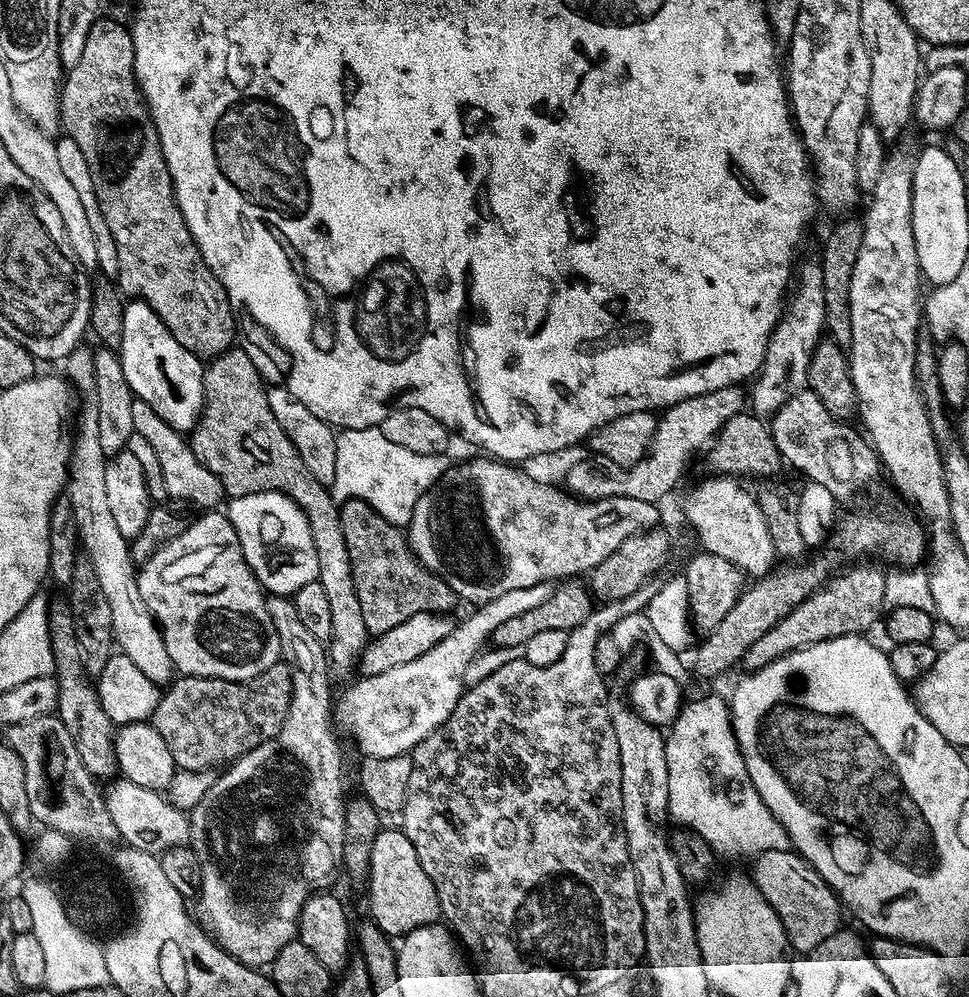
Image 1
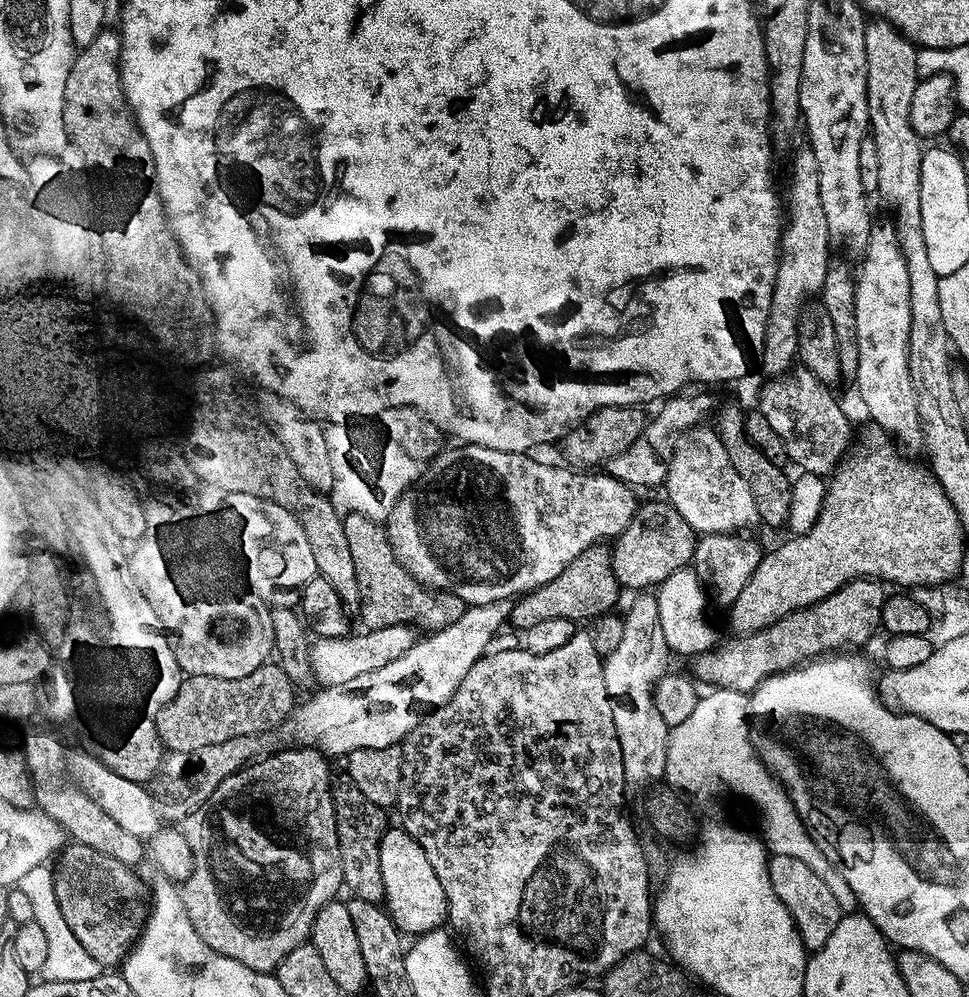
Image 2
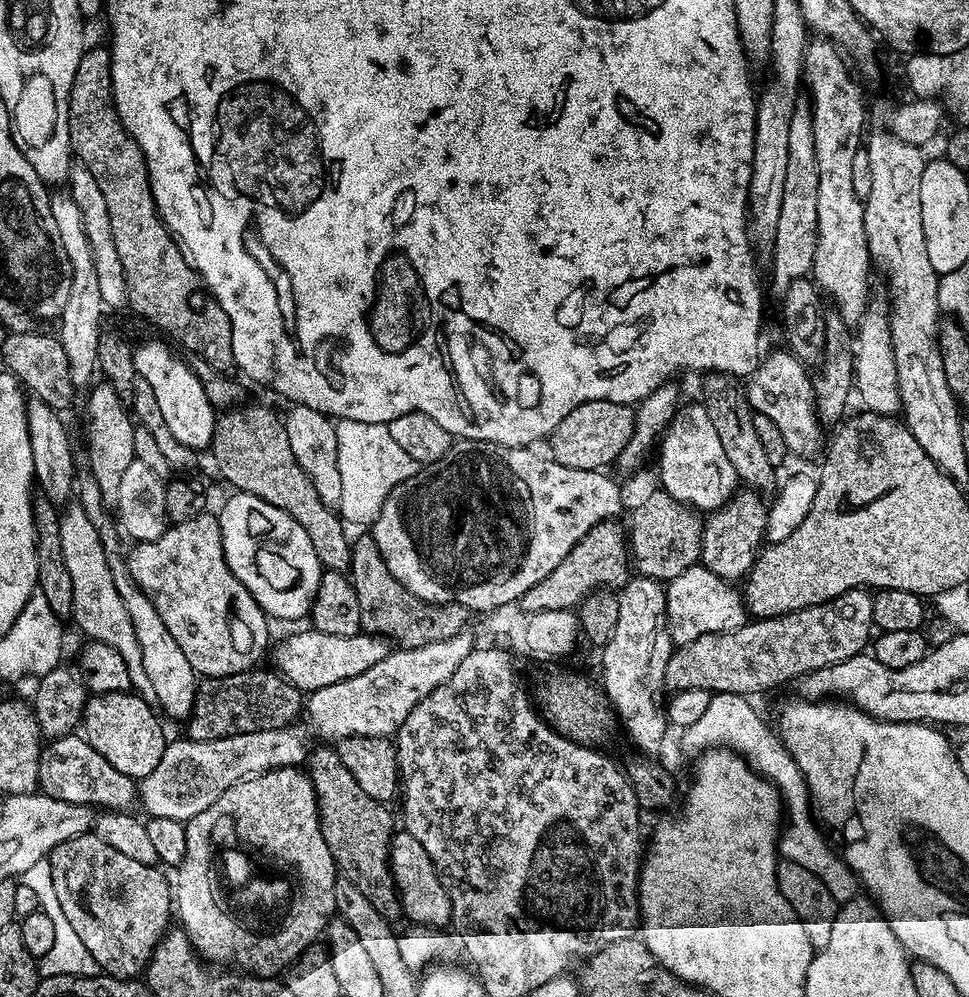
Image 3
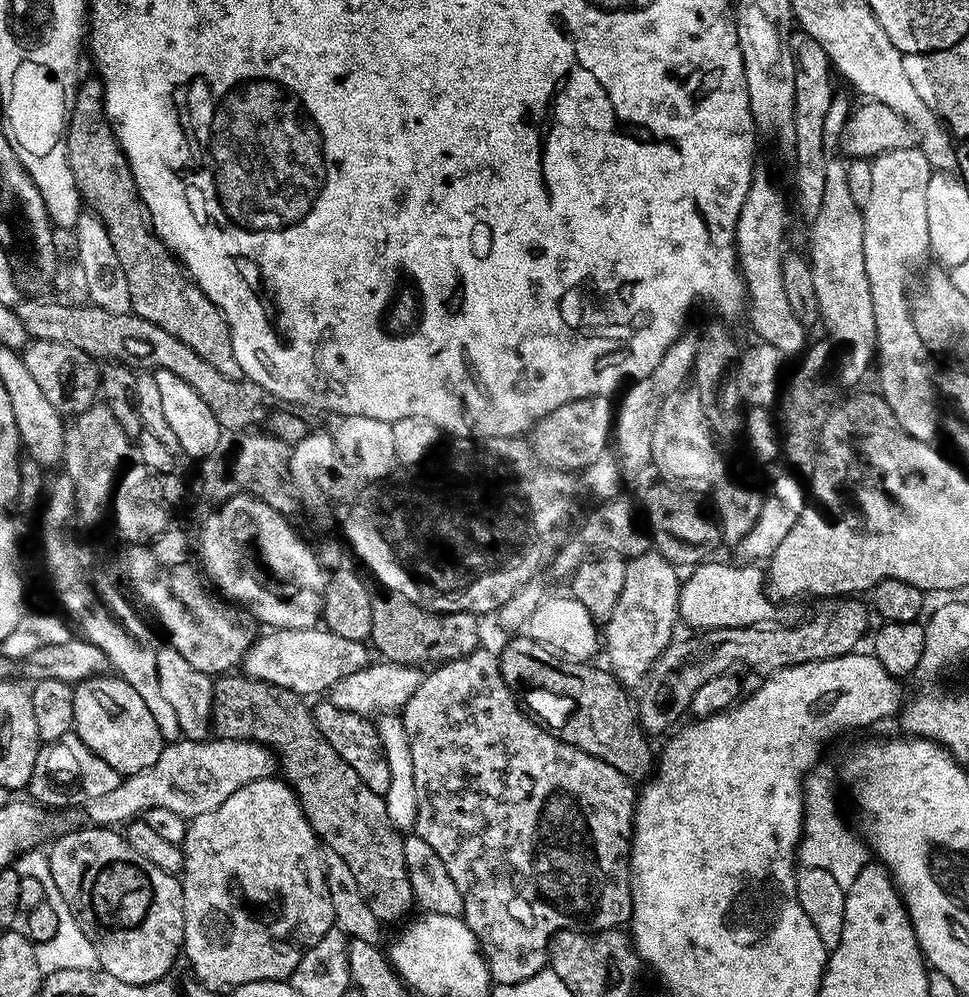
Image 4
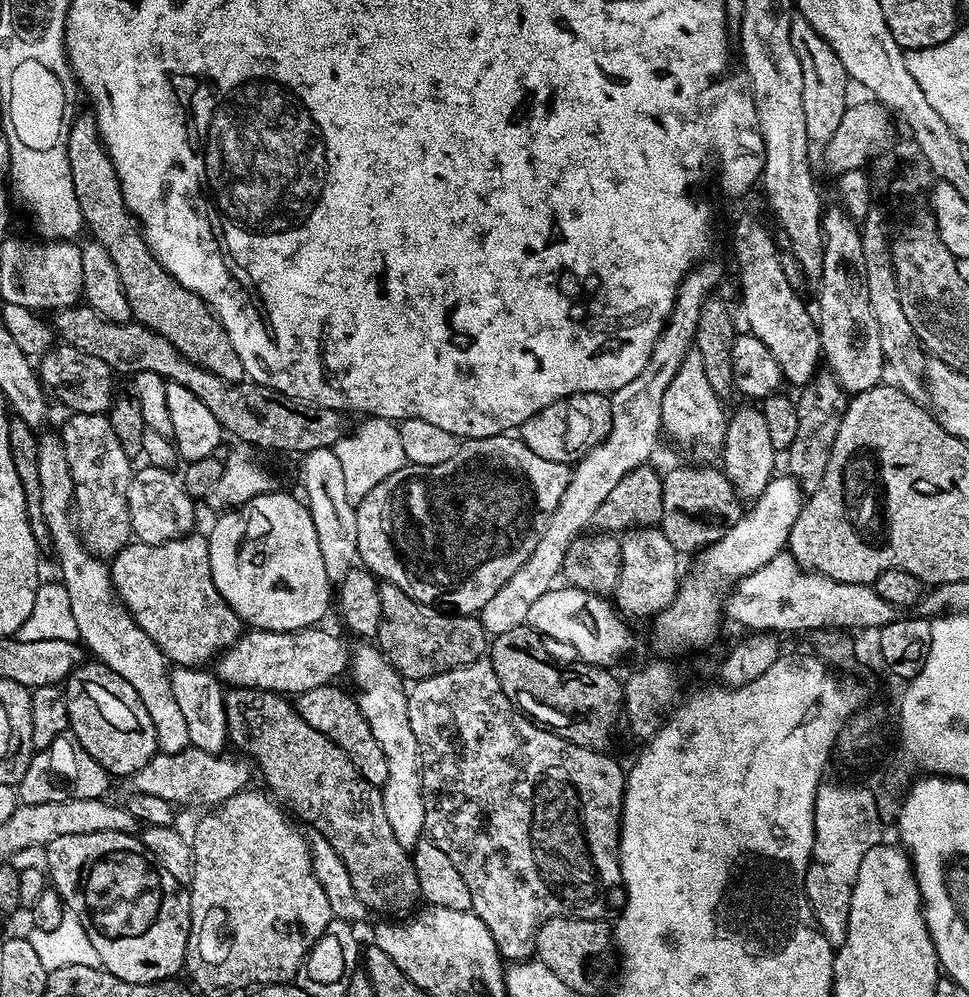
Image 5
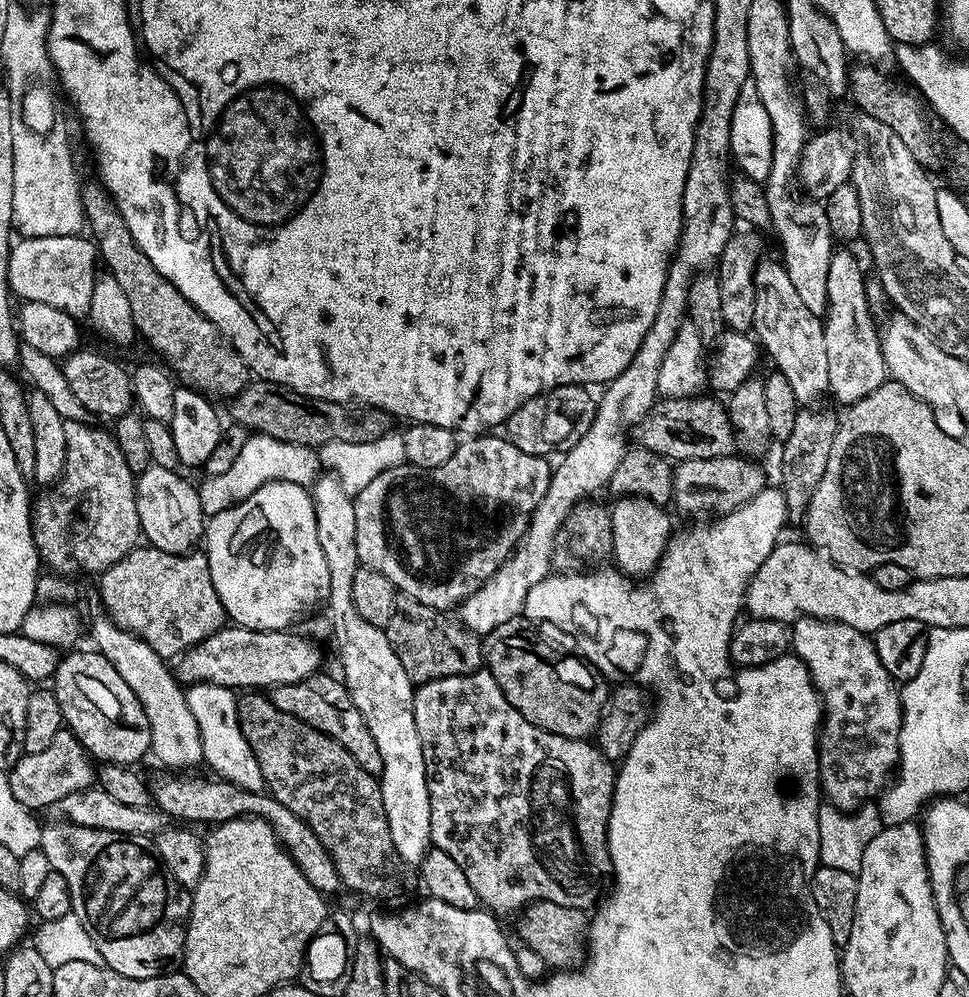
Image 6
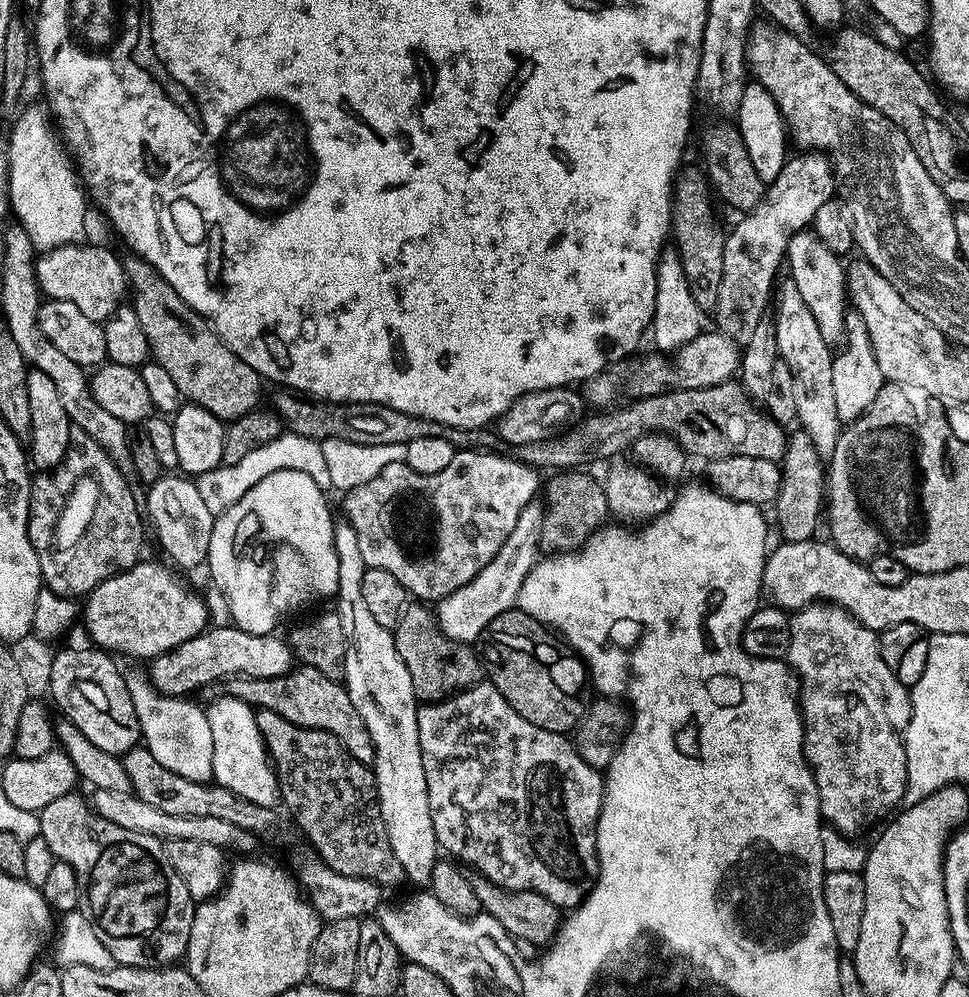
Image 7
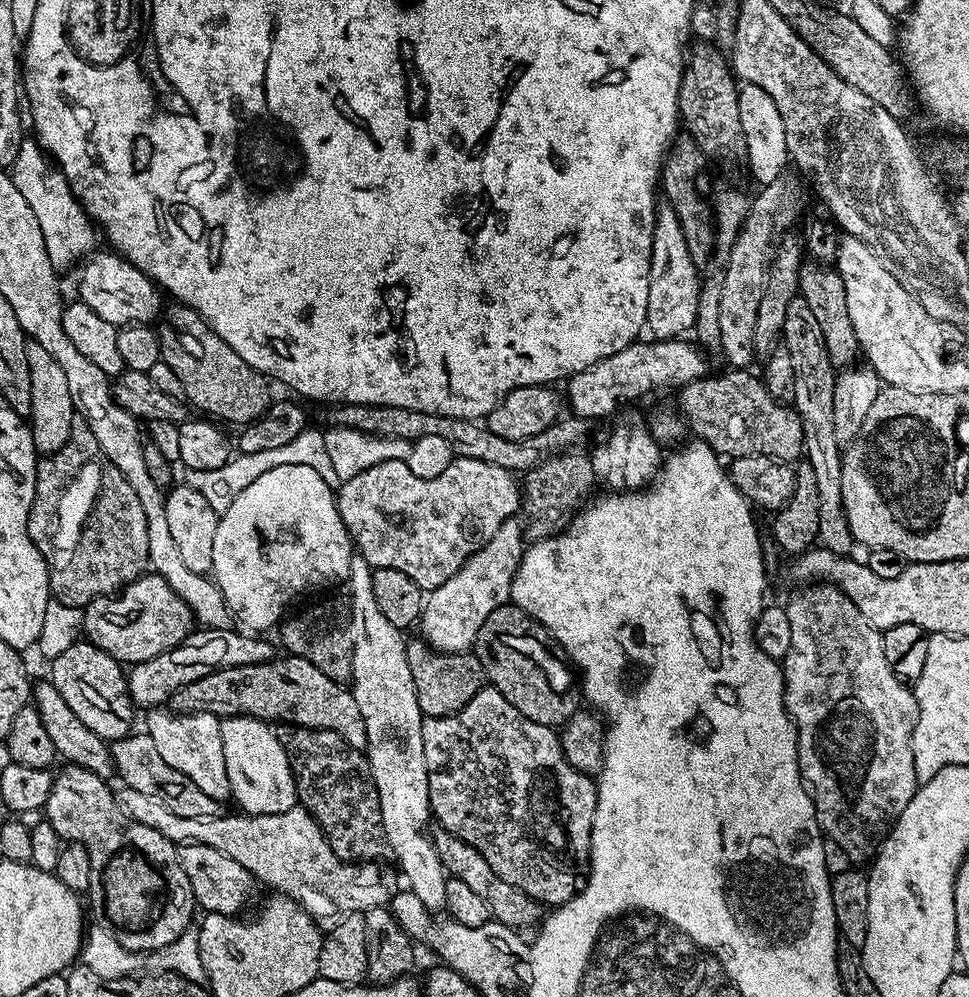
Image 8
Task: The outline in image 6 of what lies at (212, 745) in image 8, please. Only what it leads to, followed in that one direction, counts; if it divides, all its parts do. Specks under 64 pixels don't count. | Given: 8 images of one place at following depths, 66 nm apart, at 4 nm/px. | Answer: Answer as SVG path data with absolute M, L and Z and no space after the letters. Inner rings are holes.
M97 610L90 620L90 632L93 640L96 642L95 647L103 656L108 658L120 673L121 678L126 684L132 688L136 694L148 720L151 734L151 755L162 762L166 766L172 768L188 768L194 764L200 764L203 761L203 744L201 744L200 730L194 714L190 711L187 693L178 682L175 673L170 666L166 666L165 657L157 654L157 652L146 643L145 640L139 639L132 632L126 631L124 628L118 627L116 623L110 619L106 612Z

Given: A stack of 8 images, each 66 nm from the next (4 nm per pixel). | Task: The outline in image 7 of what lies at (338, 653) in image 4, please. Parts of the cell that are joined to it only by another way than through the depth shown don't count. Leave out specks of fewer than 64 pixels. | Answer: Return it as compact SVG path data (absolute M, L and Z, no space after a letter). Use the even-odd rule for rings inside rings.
M236 625L215 626L205 629L180 647L155 657L148 670L151 683L158 691L170 696L185 697L216 680L224 680L244 675L248 677L270 678L291 671L294 653L291 645L279 635L250 634Z

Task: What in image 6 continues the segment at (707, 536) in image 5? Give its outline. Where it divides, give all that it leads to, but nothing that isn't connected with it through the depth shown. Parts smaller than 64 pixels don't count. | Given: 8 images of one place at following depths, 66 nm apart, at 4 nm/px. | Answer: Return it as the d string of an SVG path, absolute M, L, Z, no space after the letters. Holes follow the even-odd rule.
M733 454L710 459L681 461L675 467L673 501L686 514L704 514L711 509L717 515L736 511L745 502L753 500L767 487L763 468L753 459Z

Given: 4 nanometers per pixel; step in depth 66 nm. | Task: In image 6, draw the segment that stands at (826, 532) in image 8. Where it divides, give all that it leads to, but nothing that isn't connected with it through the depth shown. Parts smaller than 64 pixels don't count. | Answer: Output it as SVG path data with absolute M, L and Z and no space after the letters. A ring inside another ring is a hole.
M761 259L755 270L756 301L754 302L754 336L765 353L772 355L775 371L785 375L793 387L799 403L804 406L816 406L824 395L829 395L829 359L826 358L826 334L824 320L812 313L812 308L800 297L801 289L790 282L790 274L786 274L783 263L779 259Z

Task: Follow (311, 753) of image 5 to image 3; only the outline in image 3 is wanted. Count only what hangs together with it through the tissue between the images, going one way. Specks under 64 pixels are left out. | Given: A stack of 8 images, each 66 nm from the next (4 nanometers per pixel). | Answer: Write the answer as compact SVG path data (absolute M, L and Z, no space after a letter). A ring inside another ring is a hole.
M276 670L260 671L201 679L196 689L196 707L186 721L187 739L213 740L239 732L289 727L295 721L292 719L302 712L301 690ZM320 747L324 748L317 750L316 760L307 761L306 771L312 777L312 785L316 787L322 838L326 838L326 846L330 846L330 854L336 859L337 869L342 876L361 890L383 919L396 922L396 919L401 919L402 909L390 862L394 835L391 807L362 791L354 774L346 770L335 747Z

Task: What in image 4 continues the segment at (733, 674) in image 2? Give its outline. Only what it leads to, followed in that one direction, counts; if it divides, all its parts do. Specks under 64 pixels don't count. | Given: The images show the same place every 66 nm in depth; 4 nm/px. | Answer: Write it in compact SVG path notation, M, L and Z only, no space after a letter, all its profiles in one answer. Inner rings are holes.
M837 599L835 602L829 603L832 604L829 608L814 613L809 620L804 620L801 624L777 623L775 626L755 624L745 628L709 628L701 631L699 635L688 634L692 636L686 637L685 640L673 639L672 643L666 646L666 650L662 650L662 654L652 664L652 671L647 675L646 683L639 689L638 723L640 727L652 738L662 735L667 728L673 727L672 729L675 729L681 723L680 715L689 711L689 704L698 688L710 679L729 675L733 670L736 670L732 668L738 667L739 664L744 668L749 668L752 672L757 672L760 678L767 678L782 671L783 668L789 668L795 664L833 660L839 656L844 656L847 652L857 651L861 647L860 639L868 632L870 612L865 605L864 609L856 600L859 599Z

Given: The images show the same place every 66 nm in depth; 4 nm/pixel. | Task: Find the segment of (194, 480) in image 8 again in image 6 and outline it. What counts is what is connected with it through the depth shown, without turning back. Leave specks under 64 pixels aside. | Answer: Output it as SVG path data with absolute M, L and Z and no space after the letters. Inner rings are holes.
M255 433L249 435L242 452L225 474L206 478L203 483L199 483L200 501L205 515L213 516L221 513L222 510L232 508L235 504L240 504L246 497L256 493L262 485L268 484L270 481L294 480L302 482L306 480L306 475L312 473L315 475L319 468L320 460L313 449L288 441L280 441L280 439L266 434Z

